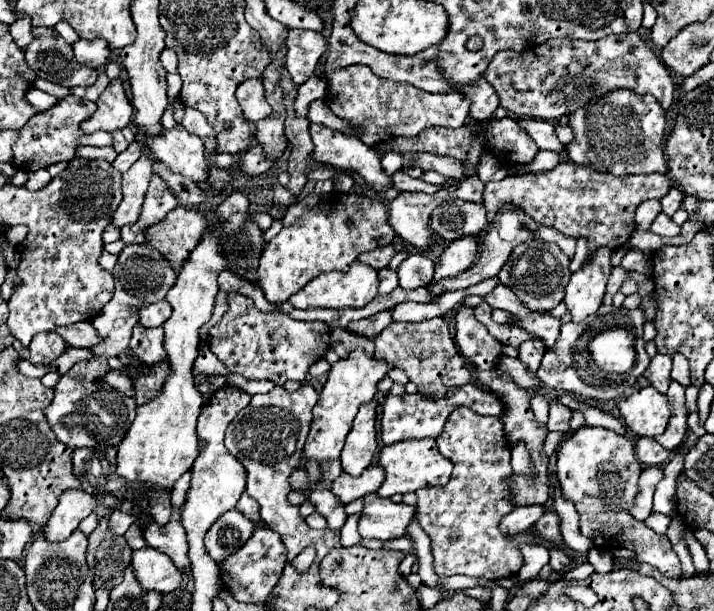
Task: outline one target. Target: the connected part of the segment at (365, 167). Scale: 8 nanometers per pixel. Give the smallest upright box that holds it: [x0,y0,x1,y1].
[310,125,392,193]

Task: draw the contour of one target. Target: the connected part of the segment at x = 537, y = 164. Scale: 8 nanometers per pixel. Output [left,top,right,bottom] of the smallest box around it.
[528,151,560,171]

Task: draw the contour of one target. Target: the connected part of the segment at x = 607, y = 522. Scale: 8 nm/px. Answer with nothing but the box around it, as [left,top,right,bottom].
[556,425,680,577]

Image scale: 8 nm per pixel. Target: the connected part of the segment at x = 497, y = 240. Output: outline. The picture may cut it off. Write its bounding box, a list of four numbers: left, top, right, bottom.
[428,205,576,295]

